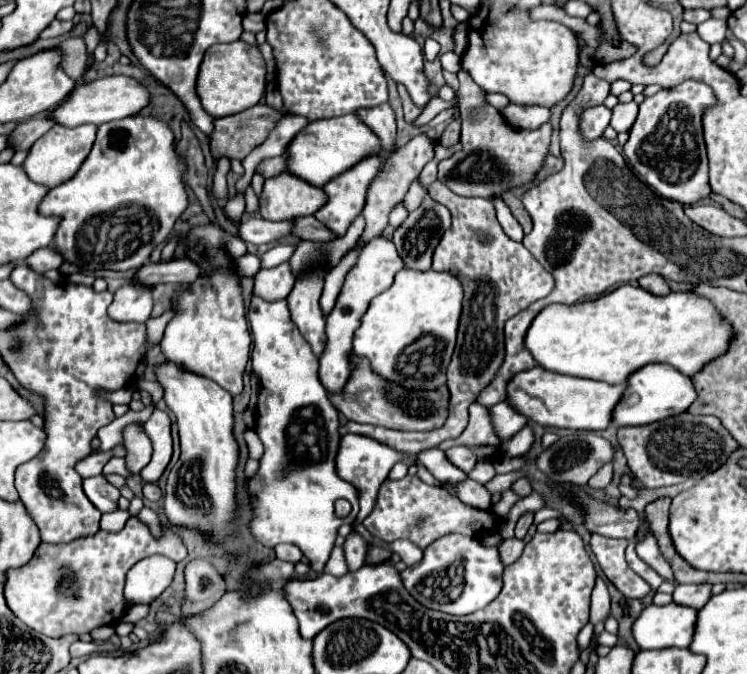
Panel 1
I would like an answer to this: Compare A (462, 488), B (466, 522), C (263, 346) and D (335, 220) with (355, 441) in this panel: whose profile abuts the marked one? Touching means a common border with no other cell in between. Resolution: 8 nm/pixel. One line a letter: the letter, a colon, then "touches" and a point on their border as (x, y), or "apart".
A: apart
B: touches (376, 500)
C: touches (345, 480)
D: apart

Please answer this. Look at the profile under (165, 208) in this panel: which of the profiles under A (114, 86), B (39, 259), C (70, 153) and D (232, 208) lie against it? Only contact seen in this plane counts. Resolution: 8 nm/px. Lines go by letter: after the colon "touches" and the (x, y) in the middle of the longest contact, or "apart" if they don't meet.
A: touches (118, 119)
B: touches (58, 251)
C: touches (81, 164)
D: apart

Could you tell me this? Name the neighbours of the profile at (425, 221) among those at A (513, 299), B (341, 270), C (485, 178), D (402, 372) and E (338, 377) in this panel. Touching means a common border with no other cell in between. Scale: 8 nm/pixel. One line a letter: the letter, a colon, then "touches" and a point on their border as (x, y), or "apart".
A: touches (448, 227)
B: apart
C: apart
D: touches (418, 269)
E: touches (402, 259)

